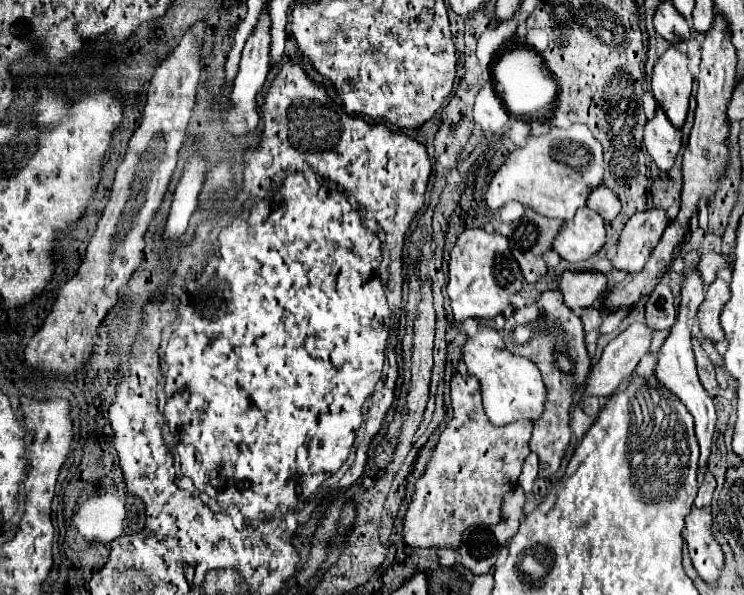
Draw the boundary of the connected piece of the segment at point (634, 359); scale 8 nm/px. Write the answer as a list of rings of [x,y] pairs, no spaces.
[[[630,324],[618,334],[602,352],[600,362],[594,366],[586,386],[586,394],[612,394],[624,378],[638,366],[640,358],[648,354],[654,330],[646,324]]]

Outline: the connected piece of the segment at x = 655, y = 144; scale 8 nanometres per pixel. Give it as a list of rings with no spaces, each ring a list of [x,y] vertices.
[[[656,108],[654,118],[646,122],[644,144],[658,168],[662,172],[668,172],[682,146],[682,132],[676,130],[672,122],[668,122],[668,116],[660,108]]]

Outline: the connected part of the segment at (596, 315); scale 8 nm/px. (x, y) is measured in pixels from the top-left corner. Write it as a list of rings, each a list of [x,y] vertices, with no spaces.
[[[598,308],[582,310],[580,318],[582,318],[582,324],[584,324],[584,332],[590,332],[590,330],[594,330],[602,324],[602,312]]]

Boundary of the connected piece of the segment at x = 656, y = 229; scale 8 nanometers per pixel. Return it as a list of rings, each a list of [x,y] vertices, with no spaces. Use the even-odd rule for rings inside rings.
[[[652,208],[636,212],[618,238],[616,252],[610,260],[612,268],[624,272],[640,272],[668,224],[670,222],[664,210]]]

